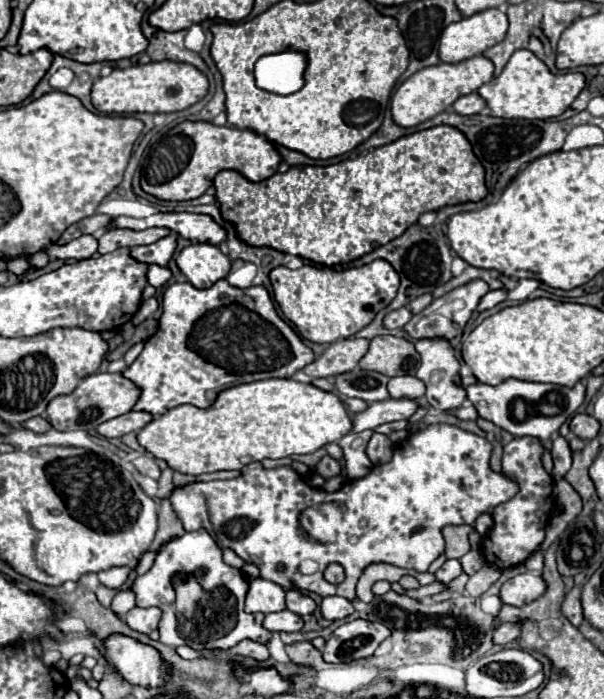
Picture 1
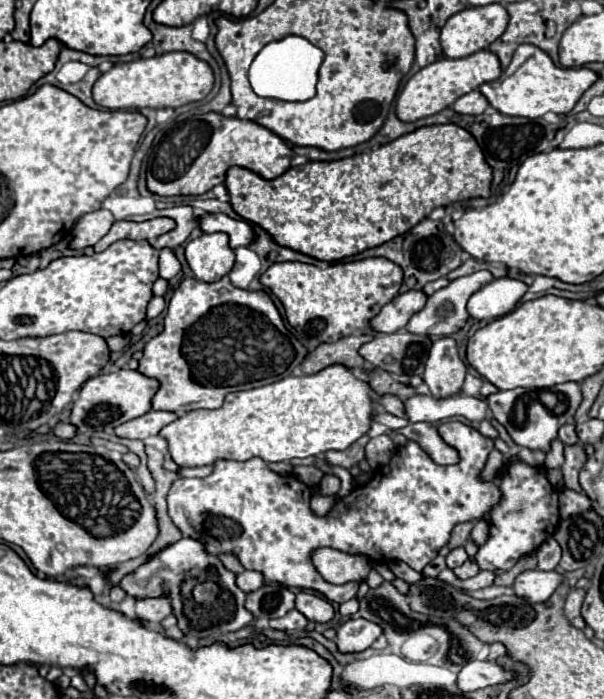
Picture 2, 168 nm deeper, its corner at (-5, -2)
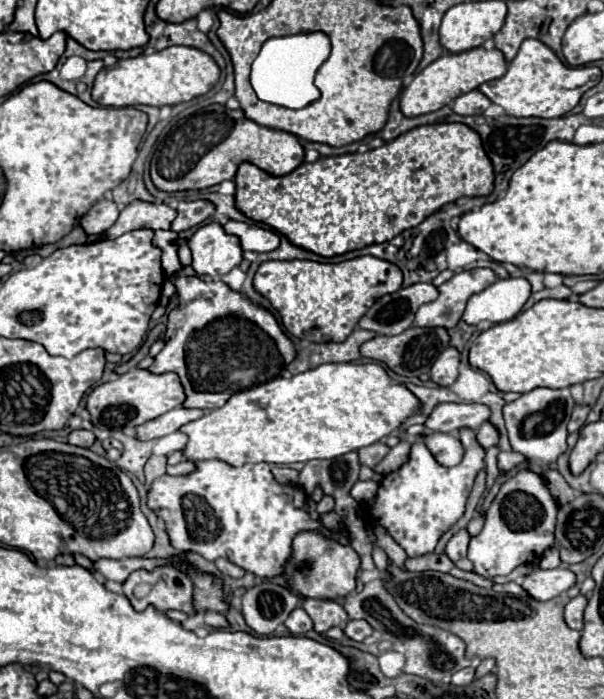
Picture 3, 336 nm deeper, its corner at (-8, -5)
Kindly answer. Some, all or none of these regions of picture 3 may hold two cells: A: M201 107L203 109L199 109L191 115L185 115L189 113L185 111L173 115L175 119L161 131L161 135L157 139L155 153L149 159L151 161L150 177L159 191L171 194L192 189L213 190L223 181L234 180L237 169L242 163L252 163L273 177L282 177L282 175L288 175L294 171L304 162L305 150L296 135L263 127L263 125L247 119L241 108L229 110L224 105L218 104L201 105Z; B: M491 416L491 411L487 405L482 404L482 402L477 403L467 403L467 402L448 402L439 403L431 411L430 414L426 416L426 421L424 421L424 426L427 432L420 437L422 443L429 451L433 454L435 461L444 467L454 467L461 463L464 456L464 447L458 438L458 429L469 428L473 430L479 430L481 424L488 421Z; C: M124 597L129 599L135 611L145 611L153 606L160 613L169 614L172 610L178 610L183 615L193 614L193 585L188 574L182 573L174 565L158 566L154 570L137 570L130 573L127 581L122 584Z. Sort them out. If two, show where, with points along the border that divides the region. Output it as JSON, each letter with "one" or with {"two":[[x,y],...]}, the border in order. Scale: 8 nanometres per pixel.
{"A":"one","B":{"two":[[427,431],[442,432],[456,433]]},"C":"one"}

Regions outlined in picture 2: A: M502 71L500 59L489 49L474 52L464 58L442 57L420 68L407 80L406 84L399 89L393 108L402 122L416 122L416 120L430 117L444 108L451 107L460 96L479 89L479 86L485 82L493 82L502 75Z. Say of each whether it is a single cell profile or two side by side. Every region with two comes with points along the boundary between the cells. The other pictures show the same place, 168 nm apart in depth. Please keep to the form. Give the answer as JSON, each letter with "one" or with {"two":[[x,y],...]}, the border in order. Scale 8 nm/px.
{"A":"one"}

